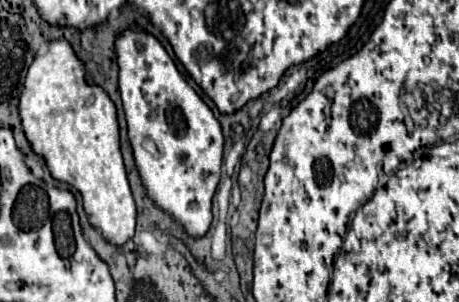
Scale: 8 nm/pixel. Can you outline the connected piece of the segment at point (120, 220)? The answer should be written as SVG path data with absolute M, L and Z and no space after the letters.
M59 38L47 44L47 54L37 54L25 76L25 90L19 100L19 114L23 122L25 136L33 150L41 154L53 174L53 178L75 186L83 194L83 206L89 214L89 222L103 232L103 236L113 244L127 242L135 232L135 202L129 190L121 150L119 150L119 124L115 114L115 104L103 88L97 88L85 76L81 68L81 58L73 52L69 40Z

